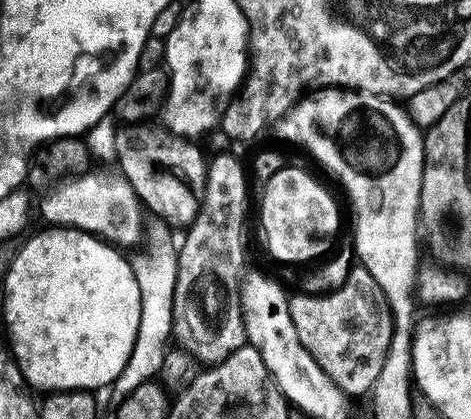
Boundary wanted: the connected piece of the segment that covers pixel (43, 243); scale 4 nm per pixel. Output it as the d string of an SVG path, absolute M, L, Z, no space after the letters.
M48 226L37 236L32 236L16 252L8 273L4 276L4 324L8 327L6 343L11 351L16 365L20 368L25 381L33 389L41 388L41 393L51 394L54 392L74 392L77 390L106 389L115 384L116 379L123 372L123 368L131 359L134 350L135 339L138 336L139 320L143 310L140 300L139 284L135 280L133 261L123 256L119 247L113 246L107 240L101 240L99 236L92 236L89 232L83 232L77 228L61 228L59 226Z

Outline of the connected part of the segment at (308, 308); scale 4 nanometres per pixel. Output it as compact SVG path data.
M359 266L353 267L343 285L340 288L329 291L327 294L303 294L304 296L293 295L289 299L290 318L294 318L294 330L298 330L298 338L302 338L302 346L306 346L306 350L310 350L310 354L314 358L314 362L318 362L318 366L322 366L322 370L326 370L326 374L330 374L330 378L341 388L343 392L347 392L349 397L356 398L369 393L374 386L378 374L382 374L382 362L386 362L386 354L390 350L390 340L392 338L392 312L388 309L388 302L382 290L378 286L378 282L374 280L374 274L370 274L370 270Z

